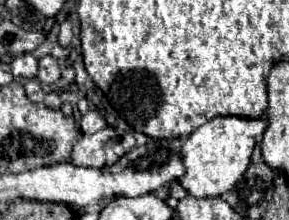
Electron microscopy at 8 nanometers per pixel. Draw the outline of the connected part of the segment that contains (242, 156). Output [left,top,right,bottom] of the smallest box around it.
[181,115,267,197]

